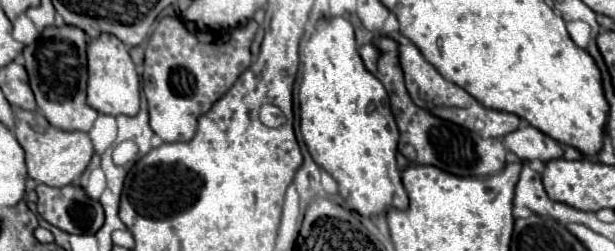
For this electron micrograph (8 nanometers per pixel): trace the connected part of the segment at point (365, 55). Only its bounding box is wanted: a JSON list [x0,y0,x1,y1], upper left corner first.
[360,44,380,74]

